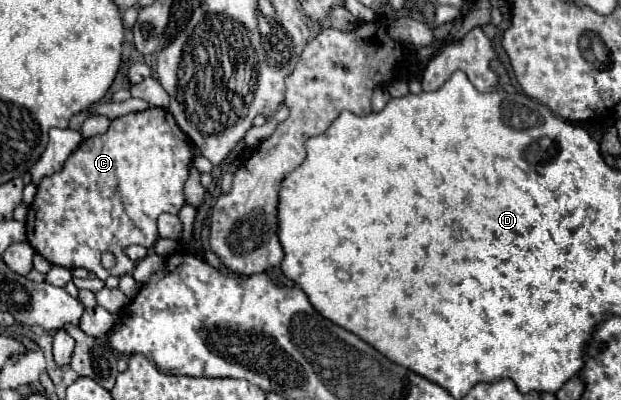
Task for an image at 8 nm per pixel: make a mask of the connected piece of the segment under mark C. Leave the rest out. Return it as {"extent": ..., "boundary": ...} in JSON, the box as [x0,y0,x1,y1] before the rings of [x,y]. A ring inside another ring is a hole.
{"extent":[27,108,193,278],"boundary":[[[147,108],[119,116],[111,122],[105,134],[87,138],[65,160],[63,168],[51,176],[45,176],[37,186],[37,196],[27,212],[27,242],[49,264],[73,268],[85,268],[97,278],[123,276],[133,272],[135,264],[127,258],[125,248],[141,245],[150,248],[159,238],[157,219],[159,214],[177,214],[185,204],[183,186],[189,176],[189,164],[193,160],[193,142],[177,126],[173,116],[165,108]],[[113,252],[117,264],[109,270],[101,268],[101,254]]]}

